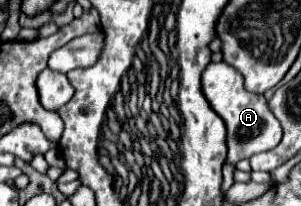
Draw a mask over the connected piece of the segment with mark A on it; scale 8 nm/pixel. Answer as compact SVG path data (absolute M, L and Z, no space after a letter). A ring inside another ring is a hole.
M210 63L202 73L202 91L212 105L212 109L224 119L228 135L228 157L226 163L236 165L240 159L248 159L260 151L268 151L276 147L282 139L282 127L278 119L272 115L268 101L264 95L250 93L244 89L244 79L240 71L236 71L228 63Z

